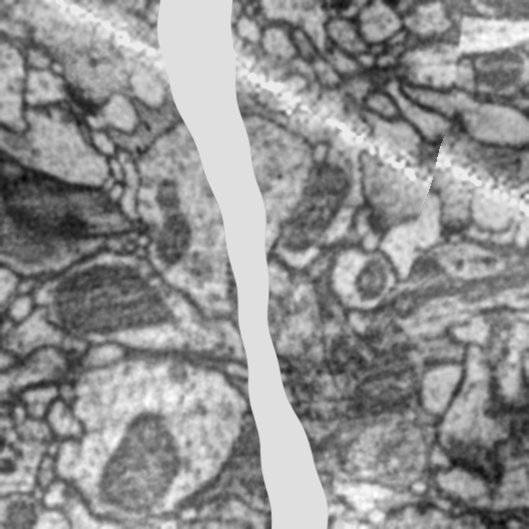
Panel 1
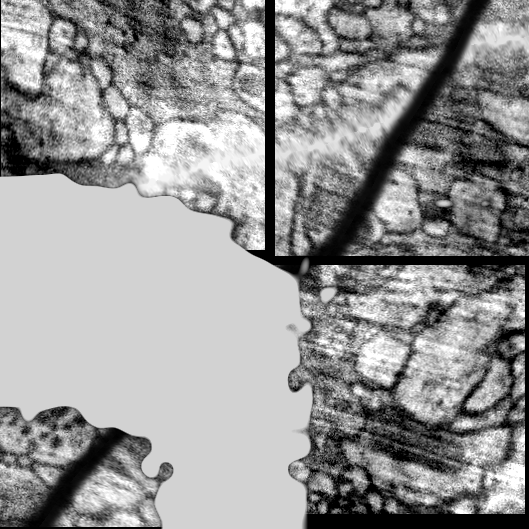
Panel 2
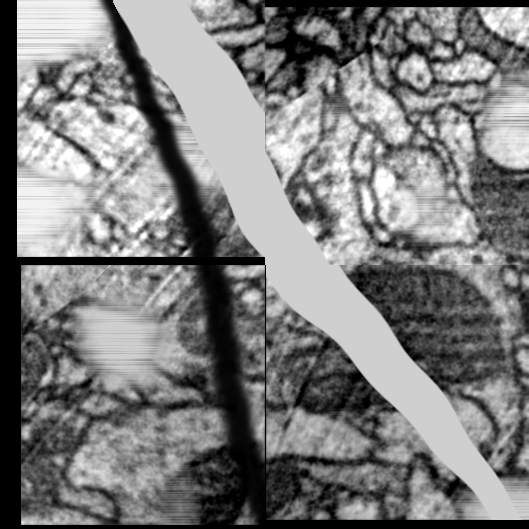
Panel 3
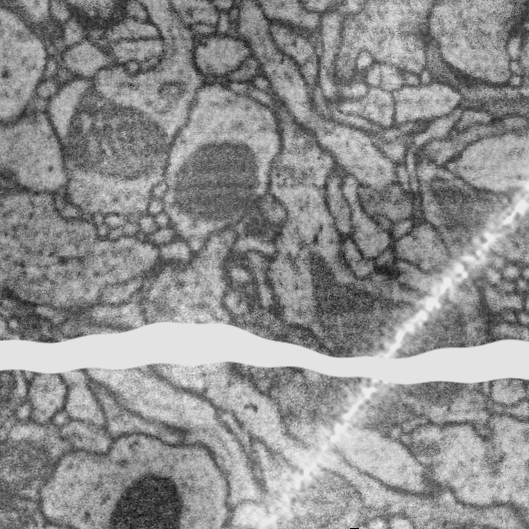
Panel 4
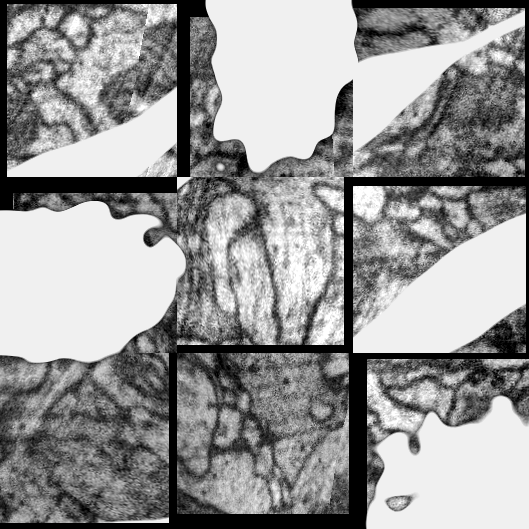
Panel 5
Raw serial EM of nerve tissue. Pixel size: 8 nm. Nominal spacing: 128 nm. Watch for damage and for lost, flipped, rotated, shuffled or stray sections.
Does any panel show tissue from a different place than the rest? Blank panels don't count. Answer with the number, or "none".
none

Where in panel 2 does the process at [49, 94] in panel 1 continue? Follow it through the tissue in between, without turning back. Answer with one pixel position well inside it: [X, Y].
[61, 39]

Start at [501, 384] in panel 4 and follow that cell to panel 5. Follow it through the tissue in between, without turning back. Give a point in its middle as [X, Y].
[335, 199]

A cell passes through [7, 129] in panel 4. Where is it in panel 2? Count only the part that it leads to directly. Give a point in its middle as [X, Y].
[70, 115]

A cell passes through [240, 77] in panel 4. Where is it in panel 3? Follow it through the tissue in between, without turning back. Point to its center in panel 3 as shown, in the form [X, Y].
[288, 76]

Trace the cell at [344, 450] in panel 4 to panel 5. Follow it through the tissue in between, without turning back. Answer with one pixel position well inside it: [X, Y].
[8, 472]

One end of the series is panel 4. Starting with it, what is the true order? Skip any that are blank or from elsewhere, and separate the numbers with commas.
4, 3, 5, 1, 2

